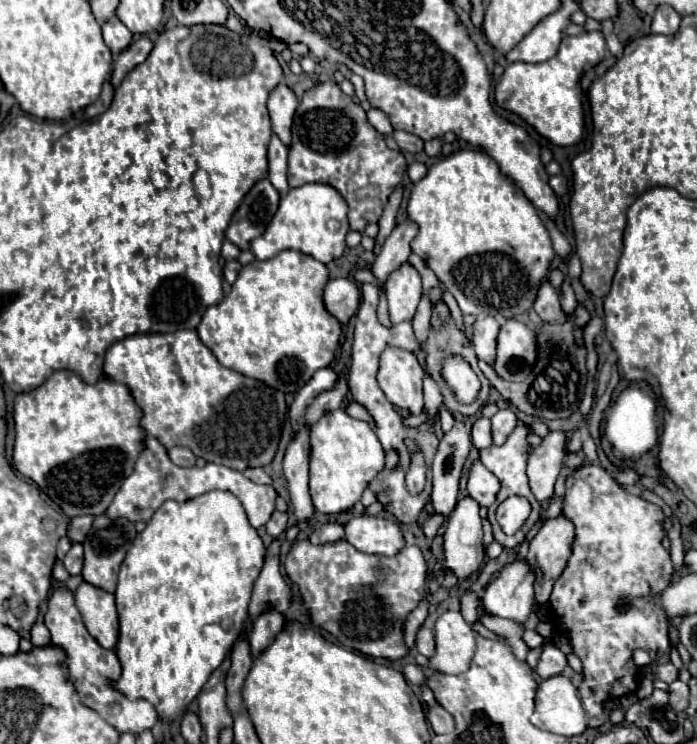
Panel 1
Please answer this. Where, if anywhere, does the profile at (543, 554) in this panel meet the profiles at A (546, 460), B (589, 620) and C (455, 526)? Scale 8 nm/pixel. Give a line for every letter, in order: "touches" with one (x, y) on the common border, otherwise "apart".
A: apart
B: touches (569, 557)
C: apart

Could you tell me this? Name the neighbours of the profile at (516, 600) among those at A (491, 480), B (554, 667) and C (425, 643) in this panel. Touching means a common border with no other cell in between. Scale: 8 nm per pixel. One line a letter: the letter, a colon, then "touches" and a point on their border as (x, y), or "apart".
A: apart
B: apart
C: apart

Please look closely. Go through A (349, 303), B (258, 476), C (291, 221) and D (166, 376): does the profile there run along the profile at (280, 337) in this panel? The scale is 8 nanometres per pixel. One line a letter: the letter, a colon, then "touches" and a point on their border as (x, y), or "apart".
A: touches (327, 309)
B: apart
C: touches (295, 250)
D: touches (232, 368)

